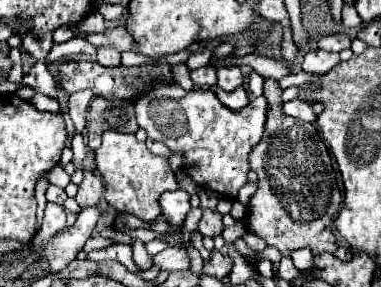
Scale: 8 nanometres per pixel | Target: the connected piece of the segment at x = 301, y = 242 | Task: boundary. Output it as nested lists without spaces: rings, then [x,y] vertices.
[[[265,78],[263,96],[267,98],[269,110],[263,138],[249,154],[249,166],[259,176],[259,188],[251,196],[247,224],[249,230],[263,238],[269,246],[277,246],[283,256],[289,256],[295,248],[309,248],[313,254],[333,254],[337,250],[333,220],[343,202],[335,170],[317,128],[309,122],[283,114],[281,94],[283,90],[279,88],[279,82]]]

